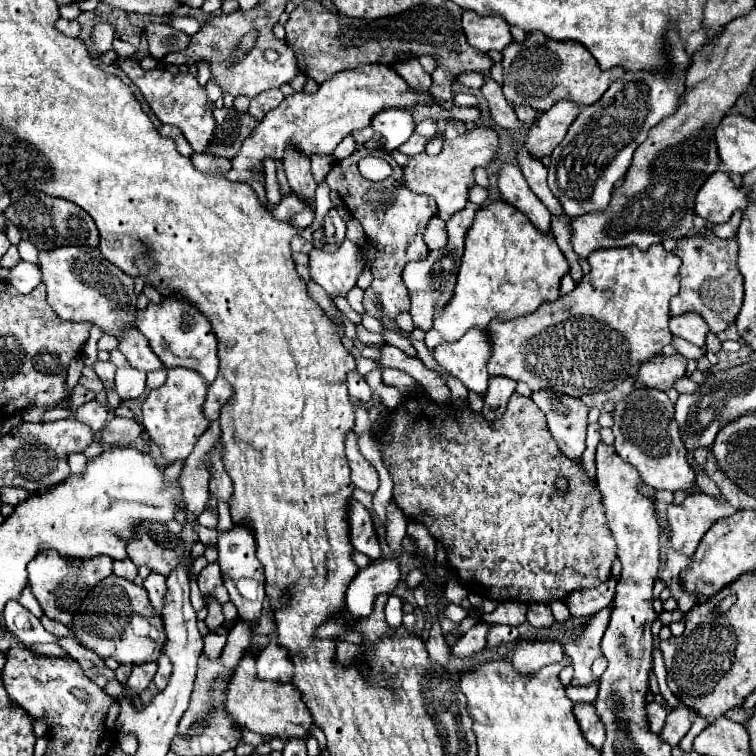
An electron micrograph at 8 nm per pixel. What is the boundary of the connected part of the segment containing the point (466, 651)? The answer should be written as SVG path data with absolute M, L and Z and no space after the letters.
M487 623L476 624L452 647L453 654L463 658L482 650L486 646L488 630Z

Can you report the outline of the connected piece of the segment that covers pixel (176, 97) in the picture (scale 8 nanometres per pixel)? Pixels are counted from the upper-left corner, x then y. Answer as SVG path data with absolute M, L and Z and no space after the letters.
M126 59L126 61L122 61L122 65L120 63L114 63L114 65L120 67L132 79L132 83L142 91L146 103L152 107L154 115L164 125L178 127L196 153L206 151L206 147L210 143L208 139L214 133L214 117L212 117L214 105L206 99L206 91L198 85L194 75L190 75L190 73L172 75L170 71L162 71L162 69L144 71L136 59Z

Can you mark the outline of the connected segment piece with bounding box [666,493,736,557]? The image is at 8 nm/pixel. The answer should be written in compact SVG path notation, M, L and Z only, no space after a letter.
M702 493L688 495L680 505L670 505L666 511L672 547L692 557L704 533L718 519L730 517L734 513L736 509L728 501L716 501Z

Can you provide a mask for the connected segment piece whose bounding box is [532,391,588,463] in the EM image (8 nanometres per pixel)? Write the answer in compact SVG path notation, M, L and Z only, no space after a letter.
M534 391L532 401L544 411L548 429L562 453L574 463L580 463L584 453L588 407L576 397L556 395L552 391Z

